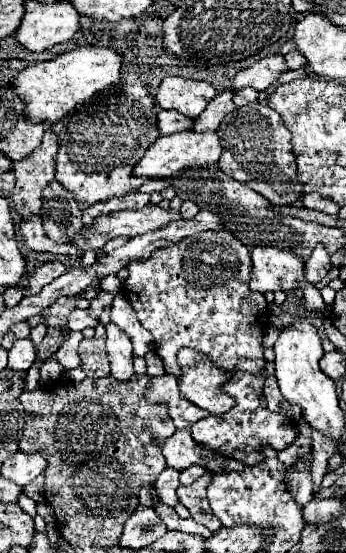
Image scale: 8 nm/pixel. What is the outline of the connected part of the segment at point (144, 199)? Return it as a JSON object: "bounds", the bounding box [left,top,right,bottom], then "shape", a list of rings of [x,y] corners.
{"bounds":[84,192,150,226],"shape":[[[140,192],[122,196],[122,198],[104,200],[104,202],[94,204],[94,206],[84,210],[84,224],[88,226],[88,224],[92,224],[92,220],[96,216],[108,214],[108,212],[114,212],[114,210],[138,210],[138,208],[144,208],[148,202],[150,202],[150,194],[140,194]]]}

